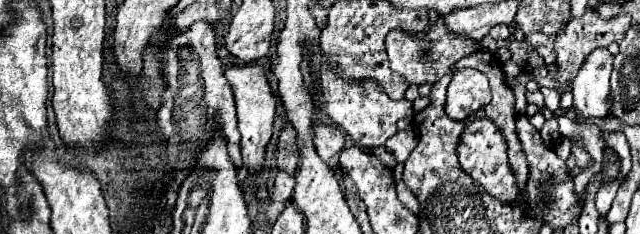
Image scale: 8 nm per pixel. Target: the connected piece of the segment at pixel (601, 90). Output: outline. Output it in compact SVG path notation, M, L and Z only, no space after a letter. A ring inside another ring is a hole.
M601 47L585 59L585 65L577 71L573 79L573 107L581 117L605 117L607 95L609 95L609 77L613 71L611 53Z

